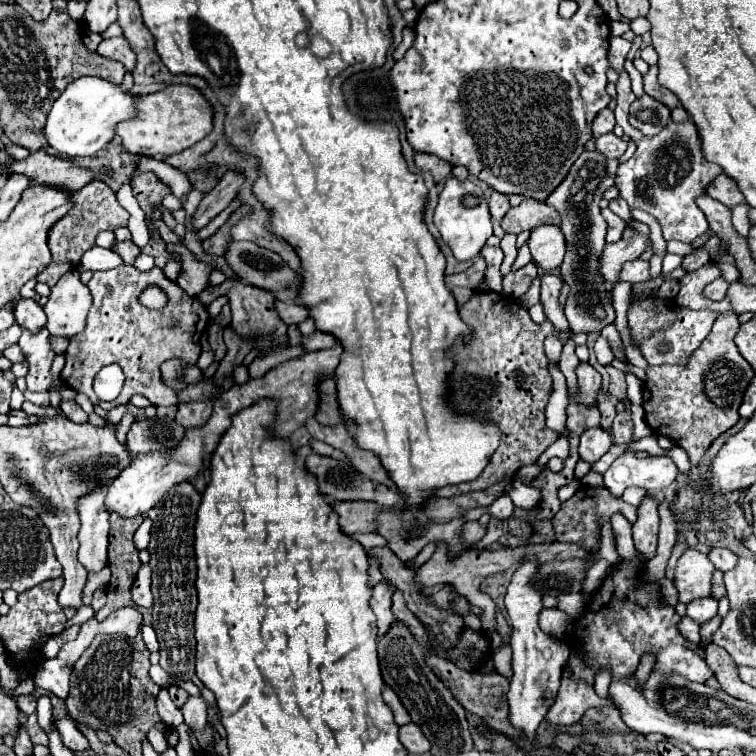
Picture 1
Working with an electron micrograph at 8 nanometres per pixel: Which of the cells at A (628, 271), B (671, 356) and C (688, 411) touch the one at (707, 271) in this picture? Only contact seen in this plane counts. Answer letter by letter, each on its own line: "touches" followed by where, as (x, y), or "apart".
A: apart
B: touches (698, 309)
C: touches (724, 311)

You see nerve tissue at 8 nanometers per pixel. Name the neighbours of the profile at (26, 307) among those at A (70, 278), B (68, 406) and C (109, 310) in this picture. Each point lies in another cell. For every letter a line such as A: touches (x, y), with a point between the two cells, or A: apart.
A: touches (45, 315)
B: apart
C: apart

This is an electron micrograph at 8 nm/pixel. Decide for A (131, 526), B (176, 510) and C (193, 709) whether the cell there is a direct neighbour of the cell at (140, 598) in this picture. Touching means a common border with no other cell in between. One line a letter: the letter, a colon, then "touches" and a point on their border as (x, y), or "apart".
A: touches (132, 585)
B: touches (151, 585)
C: apart

